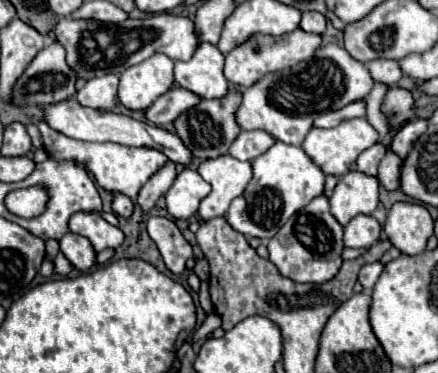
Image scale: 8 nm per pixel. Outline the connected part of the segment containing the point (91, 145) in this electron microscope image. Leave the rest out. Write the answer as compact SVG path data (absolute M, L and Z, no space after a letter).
M45 120L37 122L37 128L43 136L43 148L45 152L53 158L53 160L71 160L75 164L81 164L87 172L91 172L95 176L95 182L113 194L125 194L129 196L133 202L141 190L141 186L157 172L157 166L161 166L161 162L167 162L165 154L153 148L133 148L133 146L121 146L115 142L83 142L83 140L75 140L69 138L57 130L53 130Z

